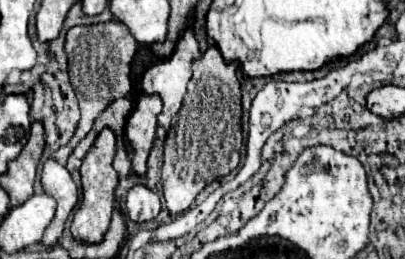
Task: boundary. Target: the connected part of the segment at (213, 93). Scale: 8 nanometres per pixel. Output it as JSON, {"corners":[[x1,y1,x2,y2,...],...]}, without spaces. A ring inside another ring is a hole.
{"corners":[[210,47,192,63,194,75,188,93,164,141,162,189,166,207,172,215,180,215,194,203,196,195,212,181,226,177,240,163,242,147,242,105,240,81,236,77,240,63,226,63,216,47]]}

